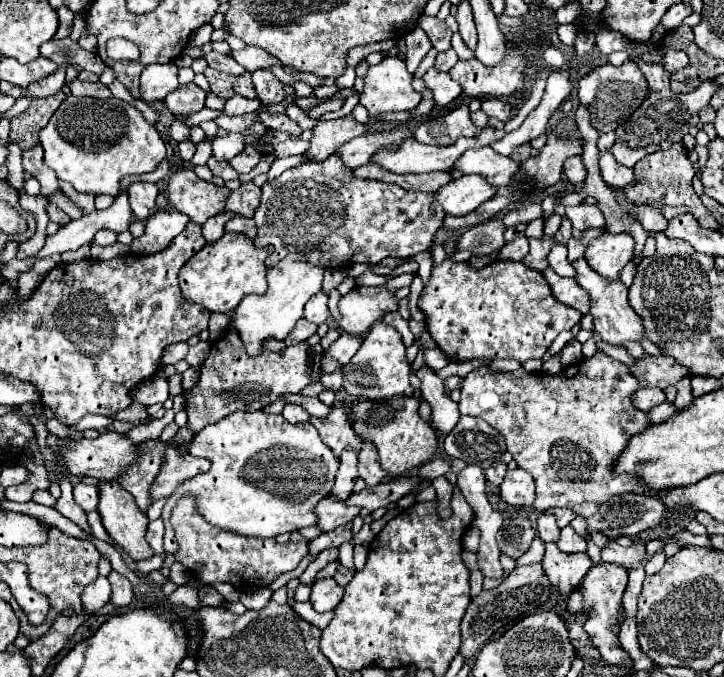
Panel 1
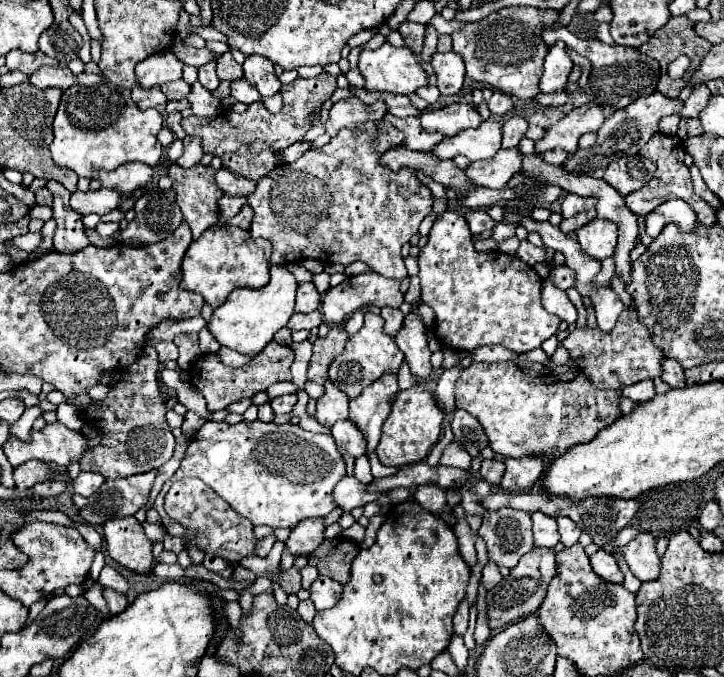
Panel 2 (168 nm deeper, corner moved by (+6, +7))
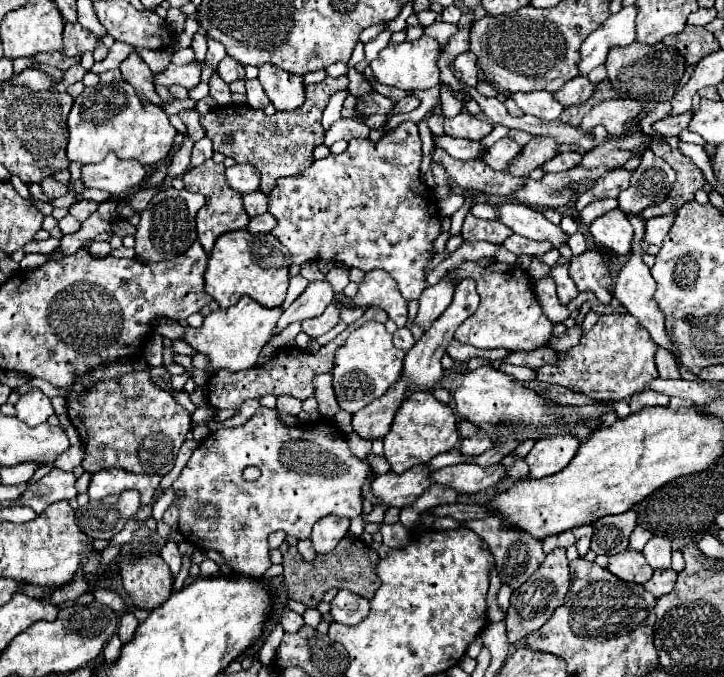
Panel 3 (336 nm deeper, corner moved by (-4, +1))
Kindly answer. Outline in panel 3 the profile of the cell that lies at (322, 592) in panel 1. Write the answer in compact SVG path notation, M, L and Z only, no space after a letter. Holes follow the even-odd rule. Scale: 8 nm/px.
M338 590L338 594L330 602L332 618L336 622L348 624L348 626L354 626L362 618L366 618L368 610L370 610L368 600L358 596L358 594L354 594L354 592L350 592L350 590Z

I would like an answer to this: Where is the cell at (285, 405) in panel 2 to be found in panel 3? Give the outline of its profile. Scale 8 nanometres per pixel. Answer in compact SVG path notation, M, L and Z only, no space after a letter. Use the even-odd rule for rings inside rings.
M280 396L276 408L280 412L288 412L292 416L298 416L302 412L302 402L298 398L292 398L292 396Z

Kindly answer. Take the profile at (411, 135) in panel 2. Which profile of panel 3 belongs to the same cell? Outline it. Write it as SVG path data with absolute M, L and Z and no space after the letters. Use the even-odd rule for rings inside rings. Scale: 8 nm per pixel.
M444 134L444 136L434 136L434 146L446 150L446 152L448 152L452 158L456 158L456 160L474 160L476 156L484 154L484 150L480 148L480 142L450 138L448 134Z

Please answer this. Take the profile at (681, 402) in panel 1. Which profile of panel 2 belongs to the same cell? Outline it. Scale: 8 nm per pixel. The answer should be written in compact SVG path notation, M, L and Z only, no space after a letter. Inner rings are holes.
M664 358L660 378L662 378L670 388L684 388L684 386L686 386L684 370L682 370L680 364L676 364L676 360L672 360L672 358Z

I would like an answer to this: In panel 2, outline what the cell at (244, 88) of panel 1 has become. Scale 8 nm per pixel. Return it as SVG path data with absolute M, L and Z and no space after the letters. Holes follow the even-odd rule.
M230 50L216 60L216 72L220 80L228 80L228 82L242 78L242 66L232 58Z

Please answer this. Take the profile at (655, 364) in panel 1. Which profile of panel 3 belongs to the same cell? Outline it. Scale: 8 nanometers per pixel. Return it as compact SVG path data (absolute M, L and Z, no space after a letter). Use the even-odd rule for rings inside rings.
M604 314L590 332L584 332L580 342L568 352L558 354L558 364L542 366L536 370L538 380L546 384L560 384L574 392L582 392L594 400L626 400L636 392L642 392L654 378L658 368L654 354L658 344L650 338L648 330L638 324L630 314Z

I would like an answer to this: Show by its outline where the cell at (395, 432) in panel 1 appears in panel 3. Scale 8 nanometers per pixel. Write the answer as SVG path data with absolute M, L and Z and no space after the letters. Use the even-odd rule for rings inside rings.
M416 392L408 398L394 416L390 432L384 438L384 458L396 474L410 470L412 466L426 464L430 458L450 452L458 444L458 426L454 410L448 404L438 402L430 392Z

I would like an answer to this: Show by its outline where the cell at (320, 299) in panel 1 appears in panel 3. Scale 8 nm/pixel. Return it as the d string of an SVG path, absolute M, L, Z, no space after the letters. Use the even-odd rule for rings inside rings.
M312 282L308 288L284 310L282 320L278 320L276 334L286 328L290 322L302 322L306 318L320 316L326 306L334 300L334 292L328 282Z

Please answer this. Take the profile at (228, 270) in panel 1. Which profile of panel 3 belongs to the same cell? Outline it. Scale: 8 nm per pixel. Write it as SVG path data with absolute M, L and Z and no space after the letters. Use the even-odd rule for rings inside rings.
M248 230L226 232L216 240L208 256L204 282L204 290L220 304L220 308L230 308L242 294L248 294L270 308L280 306L288 288L288 256L272 234L250 234Z

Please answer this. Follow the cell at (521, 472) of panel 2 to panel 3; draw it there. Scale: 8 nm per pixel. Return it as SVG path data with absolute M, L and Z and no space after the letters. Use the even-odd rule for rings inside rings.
M540 438L524 458L530 466L530 478L544 478L568 466L580 446L578 438Z

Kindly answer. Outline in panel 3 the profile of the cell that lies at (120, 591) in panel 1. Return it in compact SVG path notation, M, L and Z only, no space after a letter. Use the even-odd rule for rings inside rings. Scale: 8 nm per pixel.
M126 612L126 614L120 618L120 624L118 624L118 636L120 636L120 640L122 640L122 642L128 642L128 640L132 638L136 626L138 626L136 616L134 616L132 612Z

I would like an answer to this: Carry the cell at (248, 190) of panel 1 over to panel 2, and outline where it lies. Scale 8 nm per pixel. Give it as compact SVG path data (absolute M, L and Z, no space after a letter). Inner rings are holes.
M224 166L216 172L216 182L222 188L222 192L228 196L238 196L238 194L248 196L252 192L252 188L256 186L256 182L244 178L242 174L234 174Z

